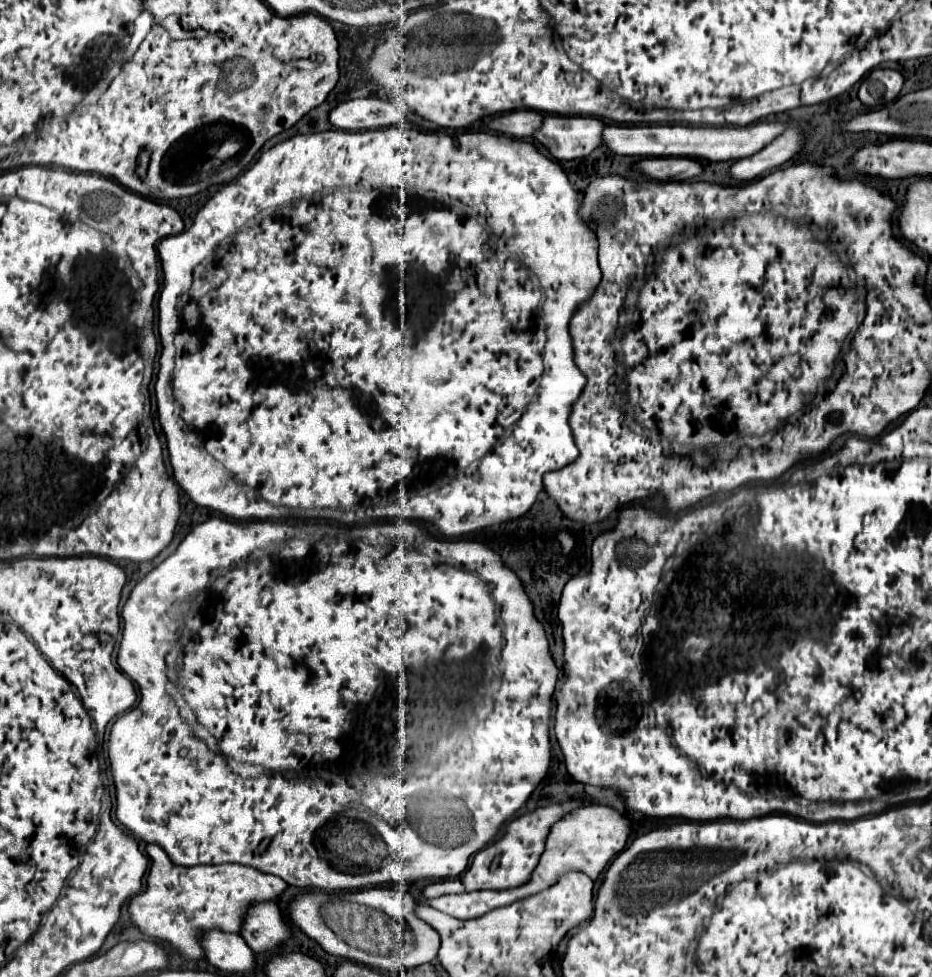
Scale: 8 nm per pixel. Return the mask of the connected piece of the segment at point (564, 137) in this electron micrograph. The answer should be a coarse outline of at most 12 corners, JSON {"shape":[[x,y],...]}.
{"shape":[[546,115],[536,139],[554,159],[588,157],[602,145],[596,117]]}

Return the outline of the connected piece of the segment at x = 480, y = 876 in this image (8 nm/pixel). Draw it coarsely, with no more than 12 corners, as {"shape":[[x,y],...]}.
{"shape":[[592,801],[550,803],[514,819],[460,877],[426,899],[528,883],[550,827]]}

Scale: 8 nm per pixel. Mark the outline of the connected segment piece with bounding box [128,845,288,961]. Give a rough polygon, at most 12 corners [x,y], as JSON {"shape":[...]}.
{"shape":[[158,845],[130,921],[200,961],[288,887],[244,865],[178,867]]}

